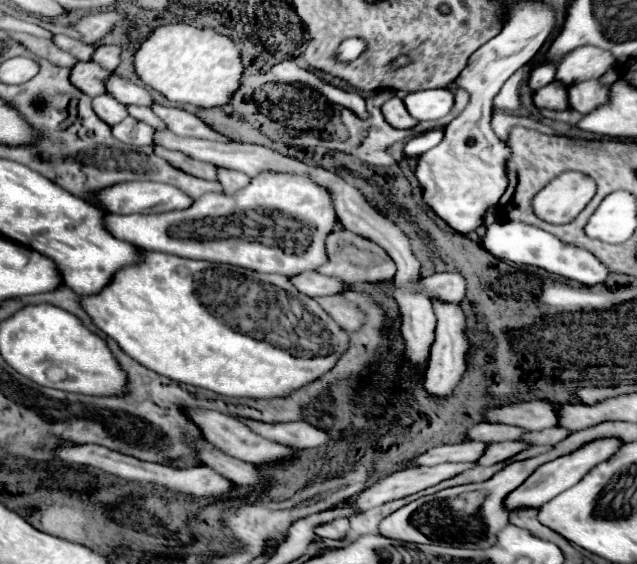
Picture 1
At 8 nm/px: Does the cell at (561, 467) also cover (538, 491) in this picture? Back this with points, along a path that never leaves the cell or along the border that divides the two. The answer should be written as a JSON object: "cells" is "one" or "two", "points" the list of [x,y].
{"cells":"one","points":[[555,484]]}

